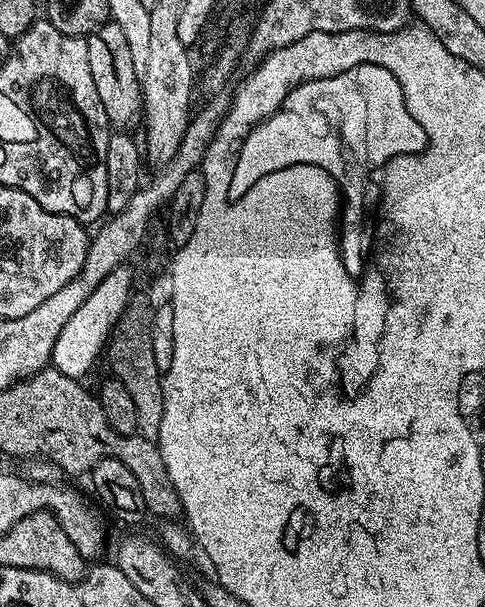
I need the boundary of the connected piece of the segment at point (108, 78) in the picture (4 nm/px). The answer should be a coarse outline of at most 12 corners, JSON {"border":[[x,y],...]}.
{"border":[[122,27],[88,34],[90,75],[109,126],[145,120],[141,74]]}

